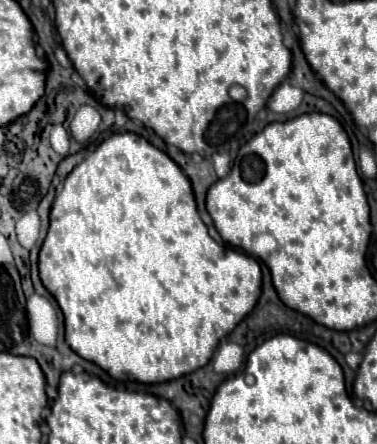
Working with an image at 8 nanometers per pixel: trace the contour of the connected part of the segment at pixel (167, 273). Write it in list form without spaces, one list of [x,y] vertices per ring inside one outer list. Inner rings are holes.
[[[114,133],[108,139],[104,139],[98,149],[88,155],[80,165],[74,167],[74,171],[66,177],[62,191],[56,195],[52,211],[50,211],[50,229],[44,239],[44,245],[40,249],[40,279],[44,287],[56,297],[62,313],[64,313],[64,325],[66,325],[66,343],[84,359],[100,365],[110,377],[126,381],[140,381],[140,383],[164,383],[172,381],[176,377],[182,377],[186,373],[192,373],[198,367],[204,367],[210,359],[218,343],[254,309],[260,293],[262,293],[262,271],[258,261],[238,249],[224,247],[216,243],[204,221],[200,219],[192,183],[188,175],[180,169],[176,161],[172,161],[164,151],[154,147],[148,139],[136,135],[136,133]]]

